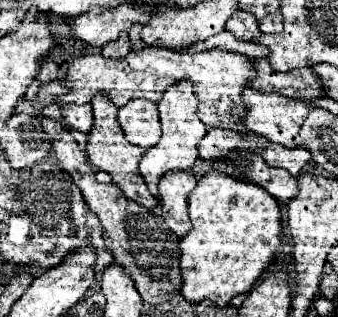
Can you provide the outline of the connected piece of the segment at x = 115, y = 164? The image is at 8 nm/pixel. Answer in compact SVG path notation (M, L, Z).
M96 97L92 101L92 107L94 107L94 127L88 133L88 145L86 145L86 153L88 153L90 163L100 171L110 173L114 183L122 189L122 193L130 201L136 201L138 205L144 205L144 207L158 207L160 205L158 199L148 191L146 183L140 175L140 169L138 169L138 163L140 163L140 157L144 155L144 151L126 141L126 137L120 129L118 117L116 117L116 113L118 113L116 105L108 97Z

